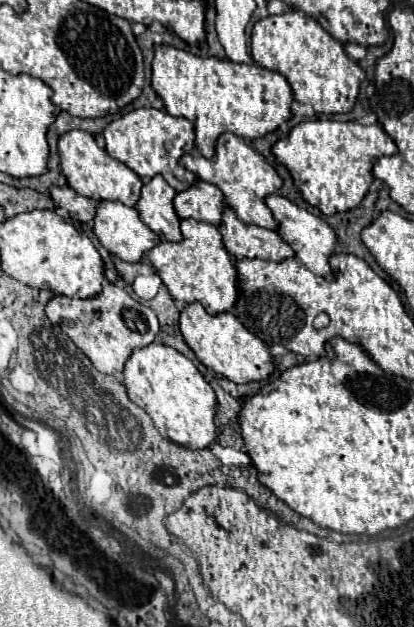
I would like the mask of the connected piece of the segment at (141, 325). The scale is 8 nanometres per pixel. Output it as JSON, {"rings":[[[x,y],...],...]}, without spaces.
{"rings":[[[107,282],[103,286],[103,294],[93,300],[79,300],[57,296],[47,304],[47,316],[53,324],[61,326],[61,330],[81,348],[93,366],[103,374],[123,372],[125,362],[139,346],[149,346],[155,342],[159,334],[159,320],[151,308],[131,298],[123,288]]]}

